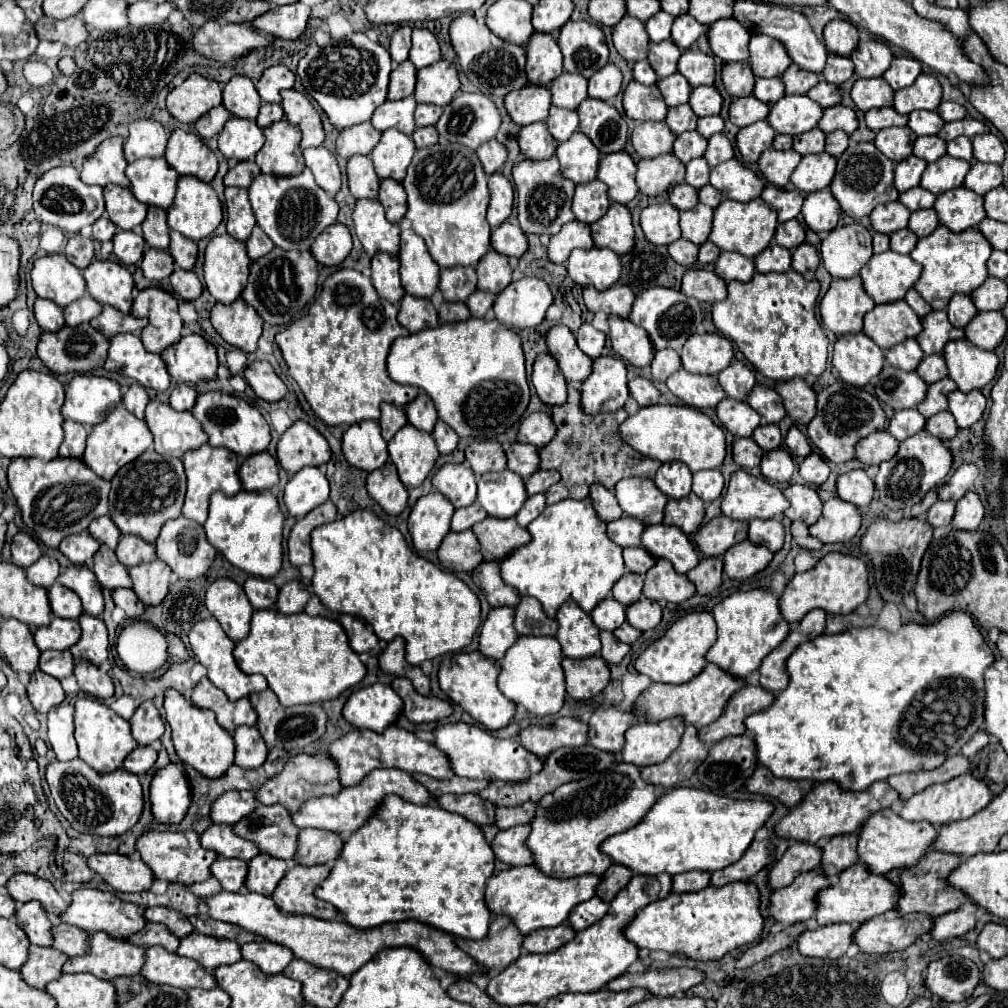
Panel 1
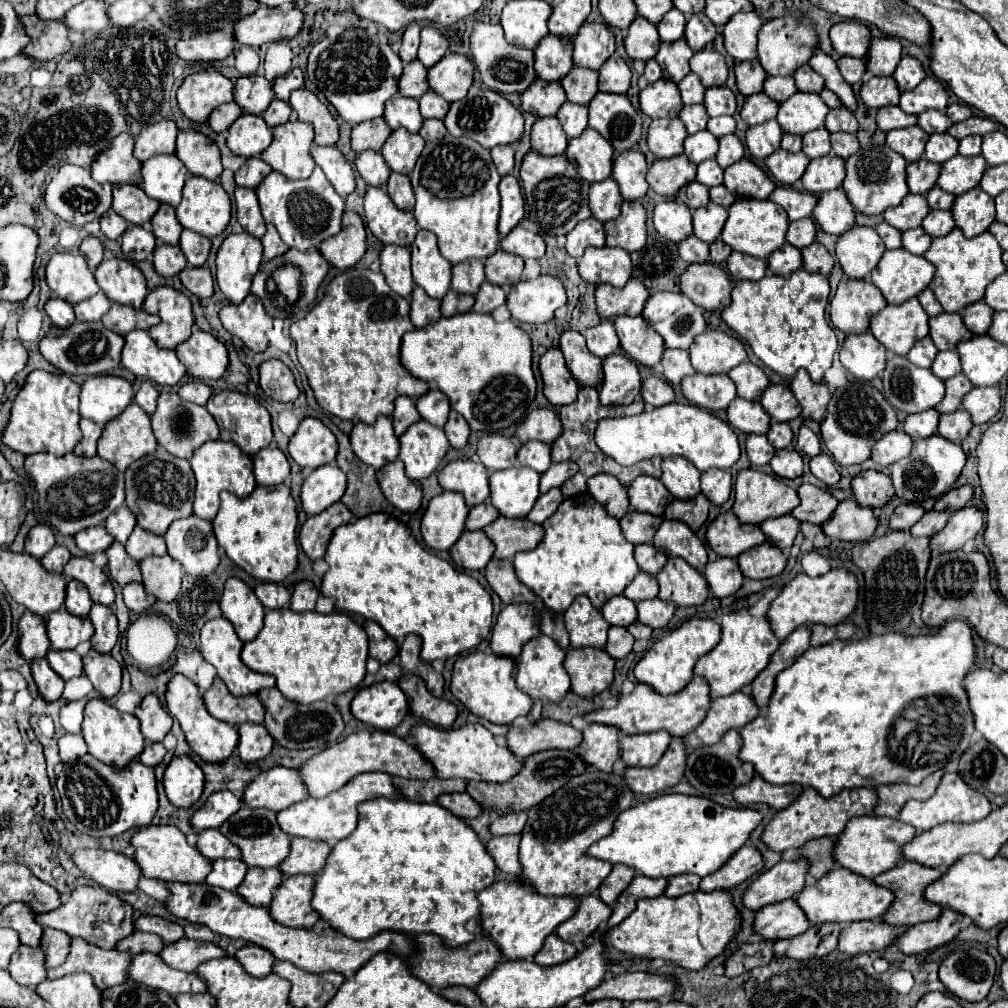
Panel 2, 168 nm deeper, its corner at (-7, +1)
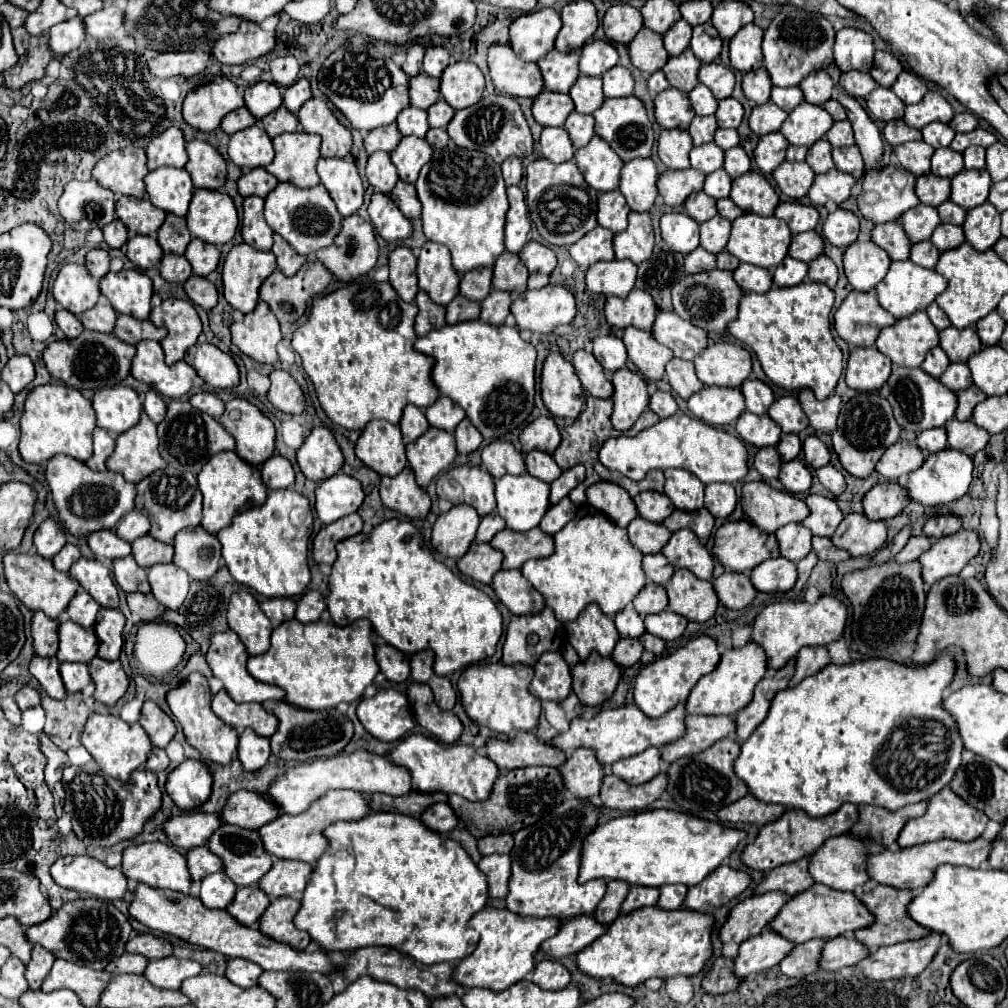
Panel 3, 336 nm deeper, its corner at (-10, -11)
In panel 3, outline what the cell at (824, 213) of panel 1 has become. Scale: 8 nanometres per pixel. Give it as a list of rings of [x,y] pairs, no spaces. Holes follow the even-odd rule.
[[[838,208],[836,212],[828,214],[824,222],[824,236],[830,244],[842,250],[848,248],[858,238],[858,218],[852,212]]]

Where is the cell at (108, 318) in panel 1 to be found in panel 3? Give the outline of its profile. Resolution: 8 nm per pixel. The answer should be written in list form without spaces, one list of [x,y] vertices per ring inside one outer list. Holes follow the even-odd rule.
[[[118,316],[114,336],[126,344],[138,344],[142,340],[142,322],[134,316]]]

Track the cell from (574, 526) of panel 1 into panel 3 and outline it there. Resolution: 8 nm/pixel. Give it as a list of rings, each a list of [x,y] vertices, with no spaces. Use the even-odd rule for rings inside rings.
[[[590,504],[580,506],[576,518],[554,534],[554,542],[554,554],[542,560],[528,560],[522,566],[522,574],[544,596],[546,604],[562,622],[576,620],[590,602],[600,604],[604,614],[614,616],[624,610],[646,584],[640,564],[642,552],[630,544],[624,528],[616,526]]]

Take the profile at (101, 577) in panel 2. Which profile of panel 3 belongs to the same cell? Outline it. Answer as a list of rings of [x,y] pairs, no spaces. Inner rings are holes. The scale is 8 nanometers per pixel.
[[[80,558],[68,570],[92,598],[104,608],[118,608],[118,590],[112,580],[112,572],[96,558]]]

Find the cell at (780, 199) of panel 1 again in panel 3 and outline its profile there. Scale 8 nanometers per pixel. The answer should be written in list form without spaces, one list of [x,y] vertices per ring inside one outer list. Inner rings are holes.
[[[782,202],[782,204],[778,204],[774,216],[784,220],[794,234],[796,232],[806,232],[806,230],[794,230],[794,228],[814,230],[814,226],[818,224],[818,218],[820,218],[820,214],[814,206],[804,206],[800,202]]]

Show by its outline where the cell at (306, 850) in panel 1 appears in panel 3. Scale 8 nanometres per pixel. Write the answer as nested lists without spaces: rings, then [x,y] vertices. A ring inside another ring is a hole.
[[[276,860],[258,880],[258,888],[270,898],[288,896],[298,900],[308,882],[308,872],[312,872],[310,864],[300,864],[298,860]]]

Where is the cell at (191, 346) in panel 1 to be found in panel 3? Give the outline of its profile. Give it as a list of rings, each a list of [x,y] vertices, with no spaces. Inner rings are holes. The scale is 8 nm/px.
[[[194,344],[184,358],[192,364],[198,376],[216,388],[232,388],[238,386],[238,366],[236,362],[224,354],[214,344]]]

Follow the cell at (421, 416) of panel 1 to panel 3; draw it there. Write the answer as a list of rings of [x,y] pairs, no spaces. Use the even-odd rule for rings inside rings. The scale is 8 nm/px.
[[[438,396],[438,400],[432,406],[428,406],[424,412],[426,412],[430,426],[442,428],[446,432],[454,432],[458,422],[466,418],[466,412],[446,396]]]

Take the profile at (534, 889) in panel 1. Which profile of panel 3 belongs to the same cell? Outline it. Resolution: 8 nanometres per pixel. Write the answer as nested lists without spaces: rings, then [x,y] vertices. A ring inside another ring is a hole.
[[[486,906],[472,916],[470,928],[480,934],[480,942],[468,958],[456,964],[452,980],[462,988],[488,988],[492,992],[502,992],[532,972],[538,946],[542,940],[558,932],[560,920],[532,920],[530,916],[516,916],[506,908]]]

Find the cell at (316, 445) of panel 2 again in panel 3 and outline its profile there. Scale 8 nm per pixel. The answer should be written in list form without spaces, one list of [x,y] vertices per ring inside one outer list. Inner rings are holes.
[[[314,428],[296,452],[296,458],[302,474],[314,482],[334,476],[344,464],[342,450],[328,428]]]

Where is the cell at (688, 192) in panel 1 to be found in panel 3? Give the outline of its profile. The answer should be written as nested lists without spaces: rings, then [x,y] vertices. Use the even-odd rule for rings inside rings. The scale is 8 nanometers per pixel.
[[[696,192],[696,194],[688,196],[688,200],[684,202],[684,208],[700,224],[706,222],[706,220],[710,220],[710,218],[714,218],[718,214],[716,212],[716,200],[710,198],[704,192]]]

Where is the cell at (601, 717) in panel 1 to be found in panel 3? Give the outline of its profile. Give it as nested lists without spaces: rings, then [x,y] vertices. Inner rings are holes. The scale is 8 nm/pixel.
[[[586,748],[568,754],[558,772],[566,790],[570,790],[576,798],[598,796],[604,770],[600,768],[600,764],[596,764],[596,756],[592,756],[592,752],[588,752]]]

